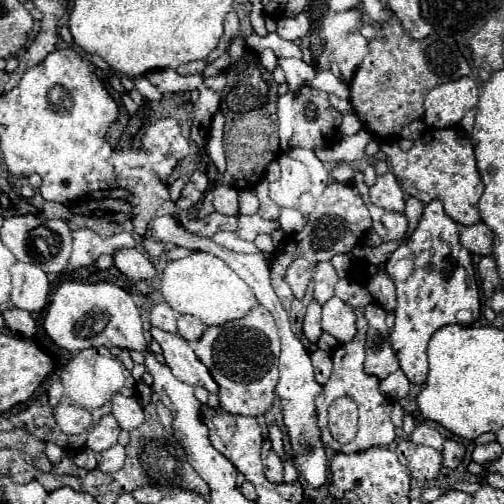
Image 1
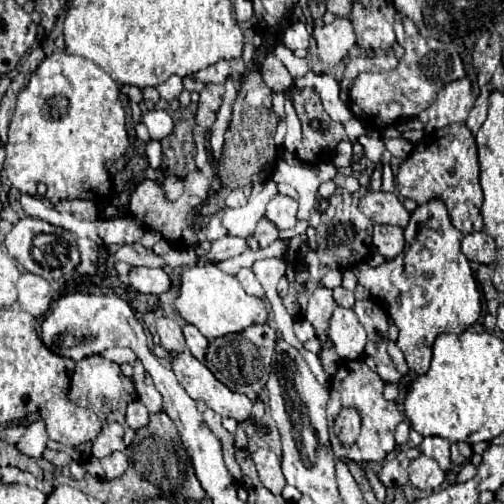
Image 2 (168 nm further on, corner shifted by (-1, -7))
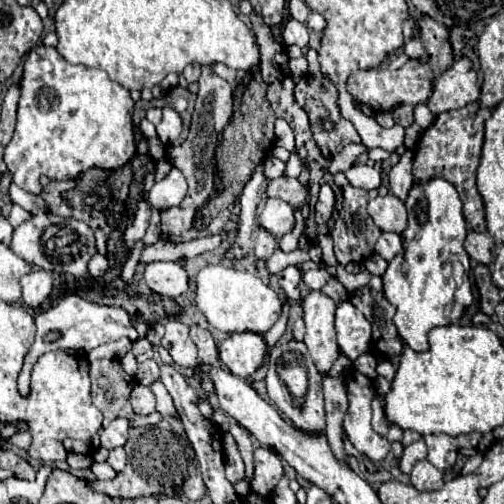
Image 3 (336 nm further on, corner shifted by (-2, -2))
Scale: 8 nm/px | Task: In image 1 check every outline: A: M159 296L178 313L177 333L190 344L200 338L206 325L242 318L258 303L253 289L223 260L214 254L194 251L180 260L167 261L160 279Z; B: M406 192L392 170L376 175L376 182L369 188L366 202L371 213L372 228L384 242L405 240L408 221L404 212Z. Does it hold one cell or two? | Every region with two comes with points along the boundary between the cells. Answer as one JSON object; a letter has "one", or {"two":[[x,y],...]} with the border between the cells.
{"A":{"two":[[178,314],[188,313],[196,315],[206,324]]},"B":{"two":[[368,200],[386,209],[402,212]]}}

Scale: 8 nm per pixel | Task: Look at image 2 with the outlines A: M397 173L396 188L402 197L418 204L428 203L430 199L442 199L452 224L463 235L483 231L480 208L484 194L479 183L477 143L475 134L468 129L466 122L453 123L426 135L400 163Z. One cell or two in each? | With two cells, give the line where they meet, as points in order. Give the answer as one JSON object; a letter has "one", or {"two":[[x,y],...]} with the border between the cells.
{"A":"one"}

